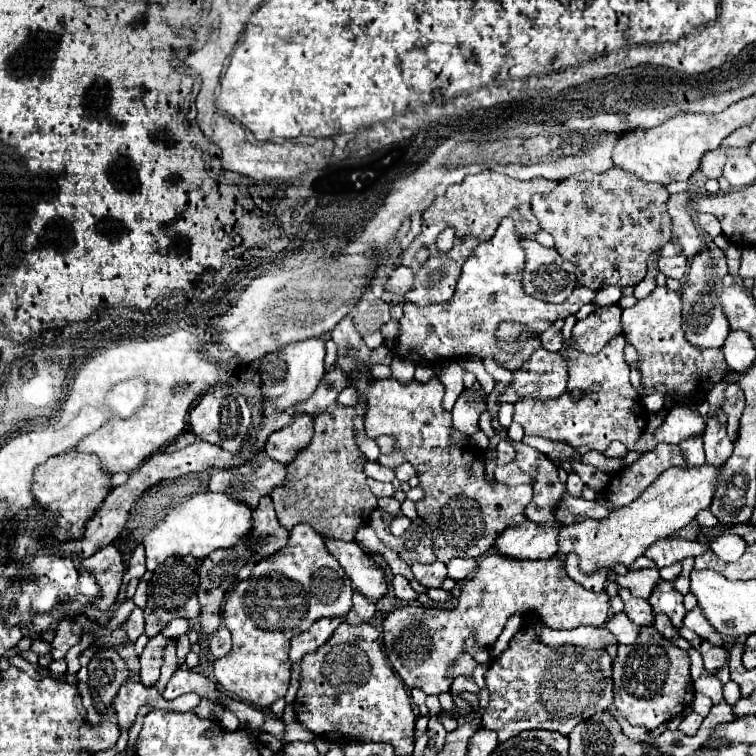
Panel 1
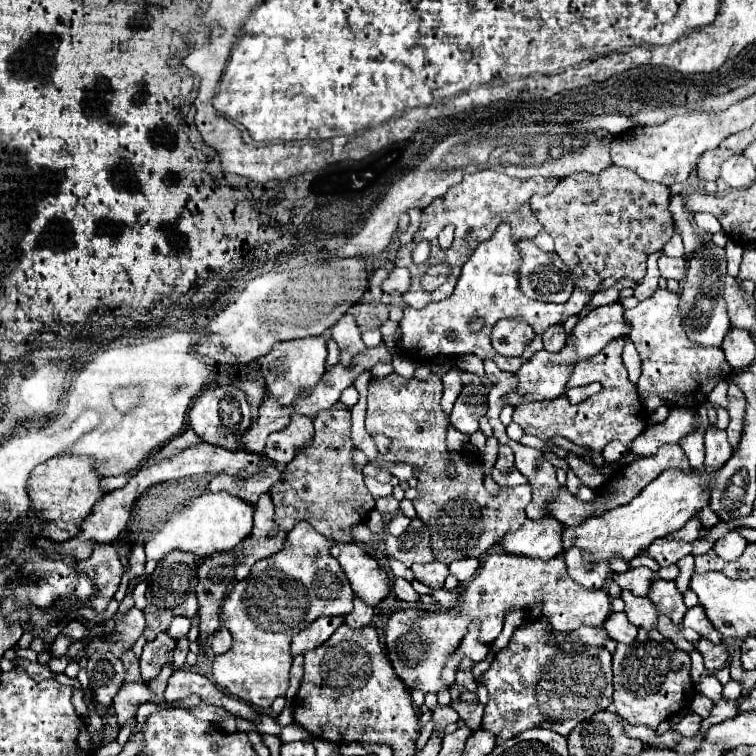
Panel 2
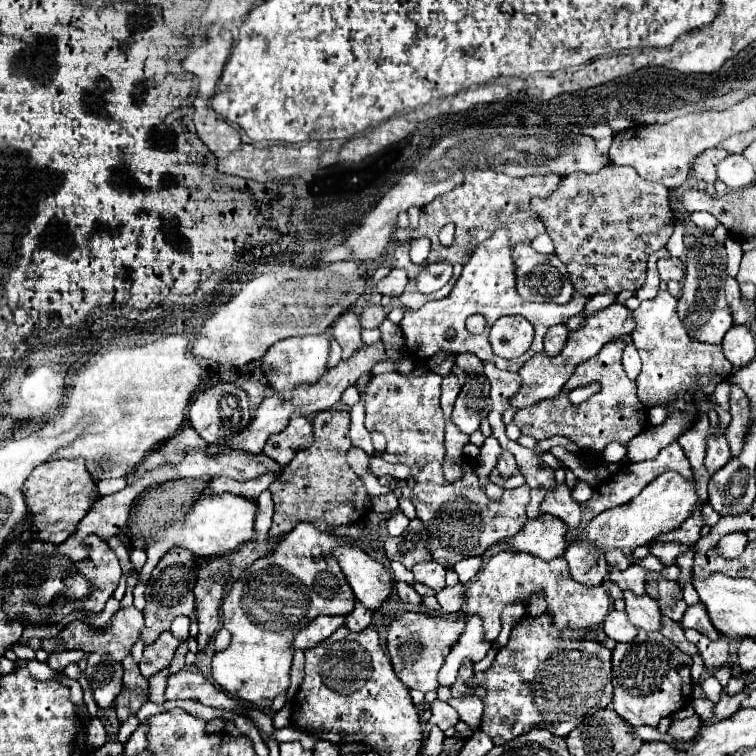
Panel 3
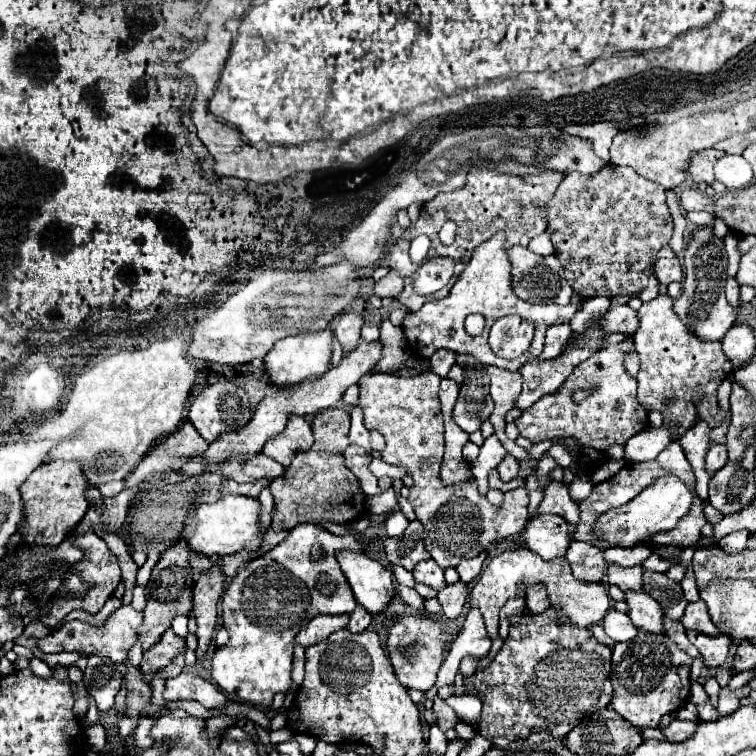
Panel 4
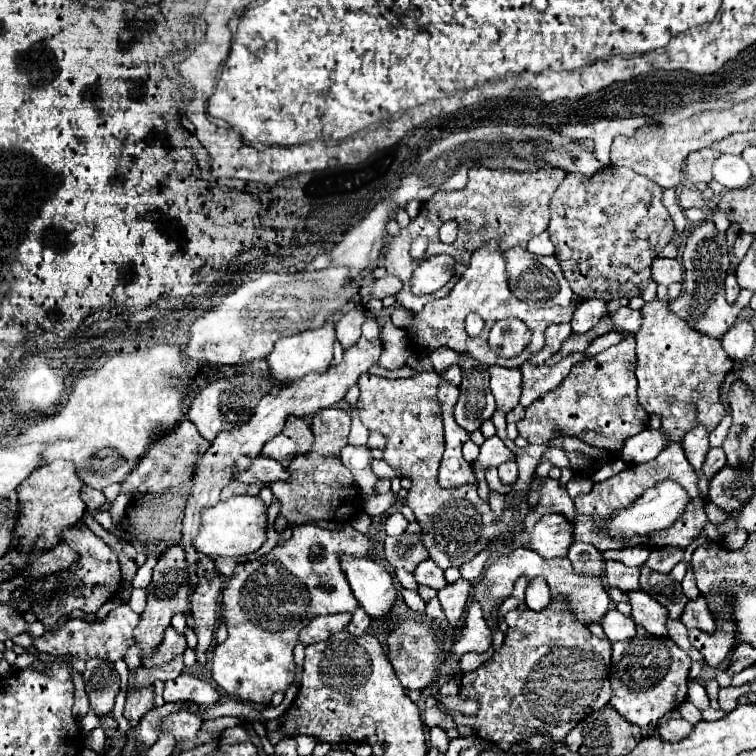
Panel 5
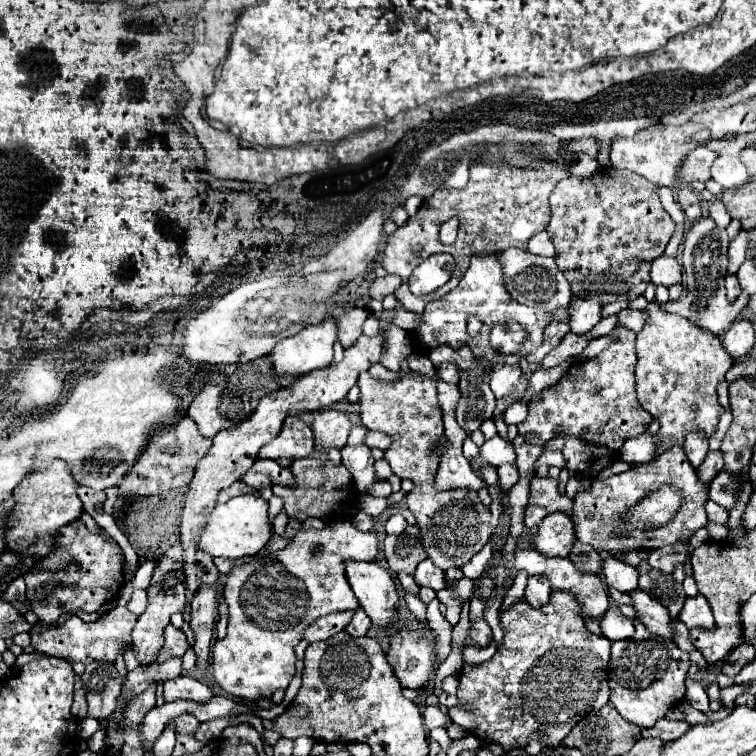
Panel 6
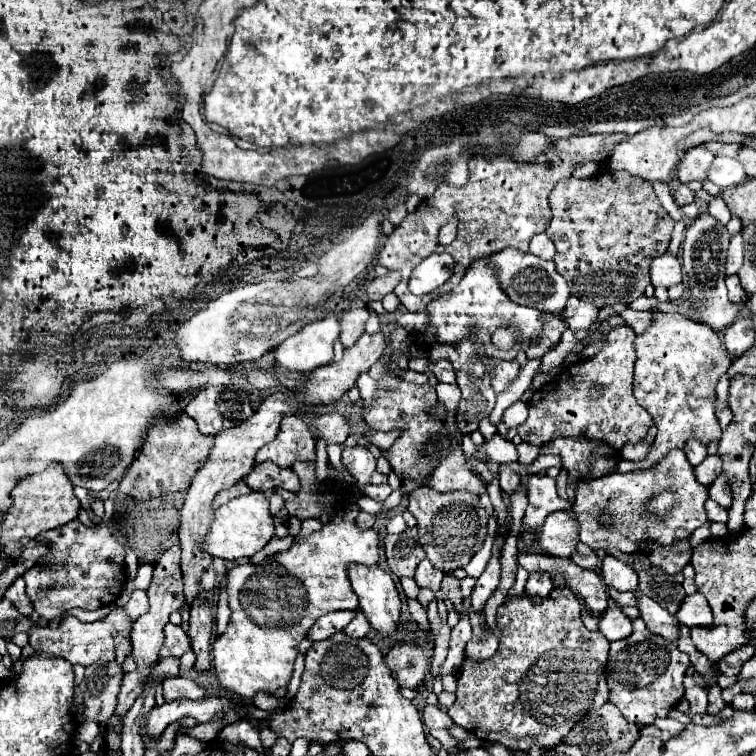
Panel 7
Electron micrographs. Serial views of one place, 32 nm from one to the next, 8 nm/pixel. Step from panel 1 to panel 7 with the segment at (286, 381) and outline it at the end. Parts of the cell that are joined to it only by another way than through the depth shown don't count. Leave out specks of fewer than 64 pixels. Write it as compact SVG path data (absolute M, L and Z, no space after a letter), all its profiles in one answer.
M334 312L306 324L274 348L276 366L296 372L312 372L314 368L332 362L332 344L338 340L338 334L340 318Z

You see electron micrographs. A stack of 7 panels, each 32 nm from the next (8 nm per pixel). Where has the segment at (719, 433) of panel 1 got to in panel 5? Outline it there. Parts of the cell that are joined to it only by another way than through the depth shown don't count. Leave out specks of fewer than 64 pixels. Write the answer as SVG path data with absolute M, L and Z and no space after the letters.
M714 448L706 454L704 466L702 466L702 472L704 476L710 480L716 472L720 472L720 468L726 466L726 456L724 456L724 450L722 448Z

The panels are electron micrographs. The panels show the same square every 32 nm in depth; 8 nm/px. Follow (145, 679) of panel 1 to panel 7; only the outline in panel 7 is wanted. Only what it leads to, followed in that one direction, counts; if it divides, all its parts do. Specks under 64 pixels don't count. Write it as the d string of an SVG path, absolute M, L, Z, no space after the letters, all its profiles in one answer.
M168 622L164 628L164 634L166 634L166 640L164 640L164 646L160 648L160 658L168 658L168 656L180 658L190 650L190 638L180 626L174 626Z

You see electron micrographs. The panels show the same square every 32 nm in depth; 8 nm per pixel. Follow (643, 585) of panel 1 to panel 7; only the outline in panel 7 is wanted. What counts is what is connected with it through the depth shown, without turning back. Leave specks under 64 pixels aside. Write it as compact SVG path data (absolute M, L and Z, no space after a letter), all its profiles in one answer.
M606 556L602 560L600 574L602 574L602 580L606 582L606 586L612 586L612 588L616 588L620 592L638 588L638 576L636 576L634 568L630 568L628 564L620 562L614 556Z

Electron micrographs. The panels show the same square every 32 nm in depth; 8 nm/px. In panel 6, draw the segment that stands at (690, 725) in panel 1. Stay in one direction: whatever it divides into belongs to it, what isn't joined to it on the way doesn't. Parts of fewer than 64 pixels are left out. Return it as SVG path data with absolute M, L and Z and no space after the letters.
M662 718L662 720L658 720L652 728L644 728L642 734L644 734L644 736L660 738L660 740L664 740L664 742L670 742L670 740L676 740L676 738L680 738L682 734L686 734L686 730L688 730L688 722L678 722L678 720Z

